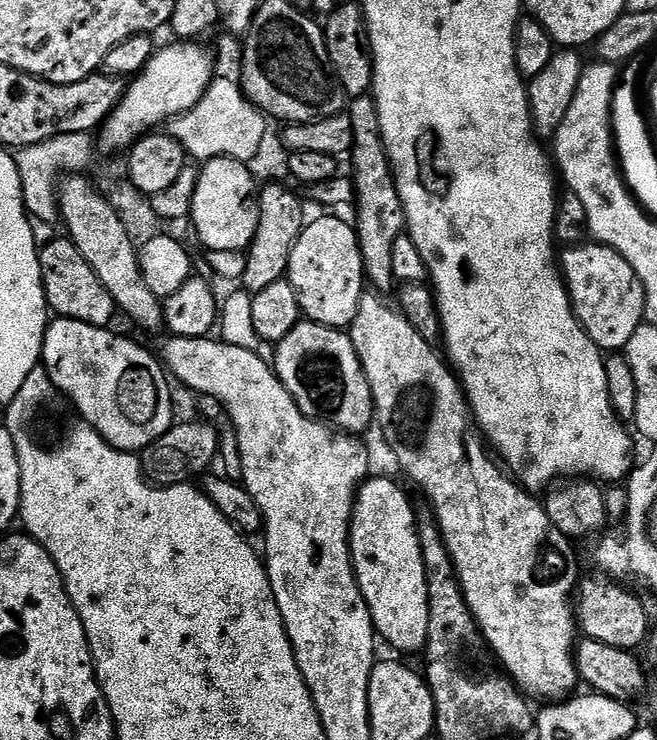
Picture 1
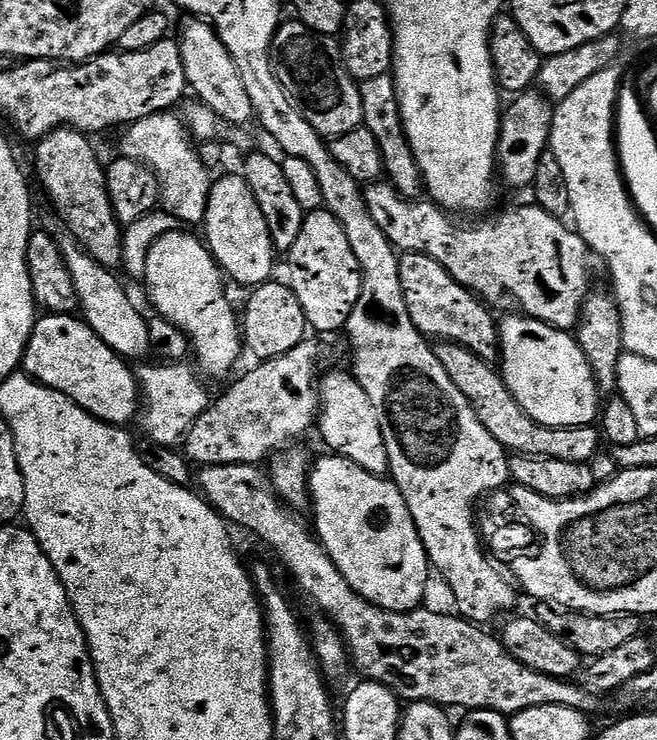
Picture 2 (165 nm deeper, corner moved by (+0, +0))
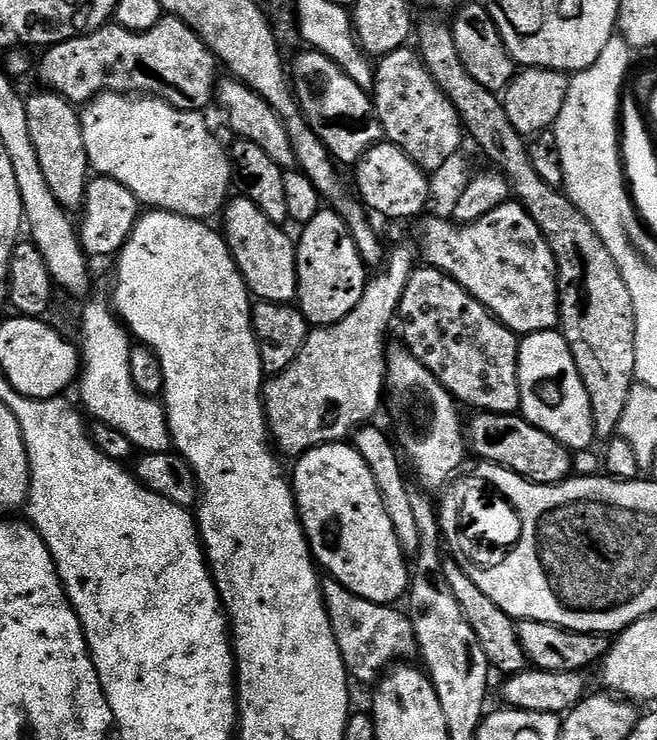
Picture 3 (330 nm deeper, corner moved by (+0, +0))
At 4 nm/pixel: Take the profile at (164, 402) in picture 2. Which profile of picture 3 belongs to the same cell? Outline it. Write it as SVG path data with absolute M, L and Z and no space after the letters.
M104 282L101 286L96 285L91 289L90 299L85 301L80 318L80 340L78 348L81 353L81 374L78 378L78 389L85 413L91 418L104 422L108 426L125 434L135 449L141 453L166 453L173 449L172 436L168 432L168 419L165 416L163 403L140 394L134 386L130 375L130 350L134 344L131 333L123 325L123 321L116 316L112 306L111 283Z

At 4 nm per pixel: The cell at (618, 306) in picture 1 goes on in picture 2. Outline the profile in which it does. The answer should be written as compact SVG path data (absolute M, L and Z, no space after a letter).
M387 182L369 184L363 189L363 193L364 201L366 202L366 210L370 210L370 218L374 218L378 230L382 230L382 234L386 234L388 241L401 253L417 252L418 254L426 254L430 258L434 258L434 262L438 262L443 266L443 268L445 268L463 288L469 288L471 292L479 294L489 305L495 306L495 304L504 304L507 300L513 300L513 302L520 307L517 309L519 309L523 315L546 322L550 326L560 328L566 333L571 333L576 325L580 323L580 310L584 307L584 302L590 295L588 283L592 280L592 260L594 261L594 253L592 249L588 247L585 240L580 237L580 233L569 227L561 217L551 216L550 214L546 214L546 210L542 210L535 206L529 206L529 208L512 208L509 212L502 213L501 216L489 215L487 218L477 219L480 220L477 224L455 224L455 222L452 221L455 219L453 219L449 213L445 212L444 209L438 207L438 205L431 202L413 202L411 200L405 200L404 197Z

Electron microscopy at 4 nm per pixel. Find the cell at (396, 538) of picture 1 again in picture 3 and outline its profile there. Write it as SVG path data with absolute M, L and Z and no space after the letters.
M337 442L335 444L320 444L305 452L303 456L295 461L296 469L291 469L290 483L292 491L296 494L296 508L300 512L300 524L304 527L304 533L308 535L308 546L312 550L312 555L319 567L333 580L337 580L343 588L366 598L375 604L397 603L396 599L402 597L409 591L410 587L410 564L406 559L402 546L398 542L398 534L394 534L394 522L390 522L390 514L386 514L386 506L382 502L382 494L374 482L374 474L370 474L370 466L362 462L362 454L356 452L355 447L348 442Z

